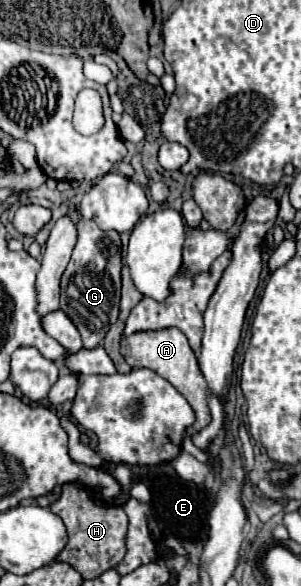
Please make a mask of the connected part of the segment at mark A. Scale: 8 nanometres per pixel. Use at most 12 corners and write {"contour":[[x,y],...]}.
{"contour":[[177,328],[121,336],[131,368],[169,380],[195,410],[189,432],[211,422],[207,382]]}

